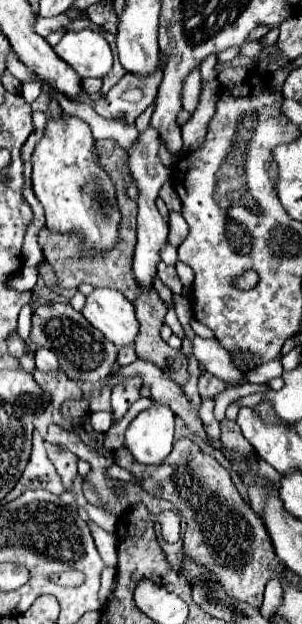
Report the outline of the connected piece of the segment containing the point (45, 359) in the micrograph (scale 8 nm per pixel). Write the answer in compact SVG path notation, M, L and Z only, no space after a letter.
M39 349L37 355L35 355L35 363L37 363L37 369L43 371L43 373L51 373L51 371L59 371L59 363L57 363L57 357L47 351L47 349Z

